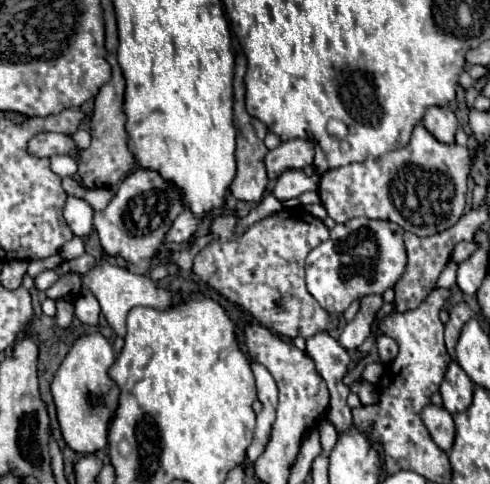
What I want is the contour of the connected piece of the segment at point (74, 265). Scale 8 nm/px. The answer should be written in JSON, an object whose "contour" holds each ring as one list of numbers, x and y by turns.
{"contour":[[84,254,84,256,80,256,78,260,66,260,66,262,62,262,62,264,56,268,56,272,66,274,66,272,70,270,70,272,86,274,86,272,88,272,96,262,98,262,98,260,96,260,92,254]]}

